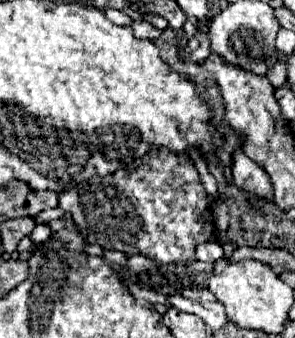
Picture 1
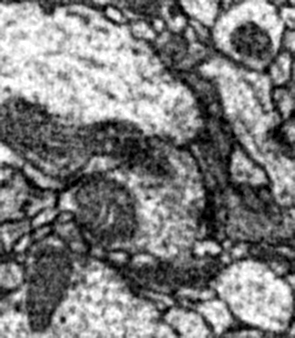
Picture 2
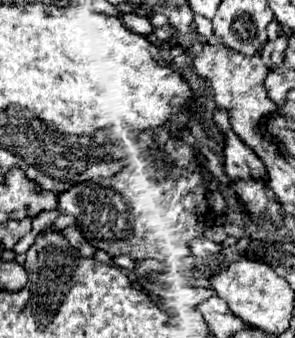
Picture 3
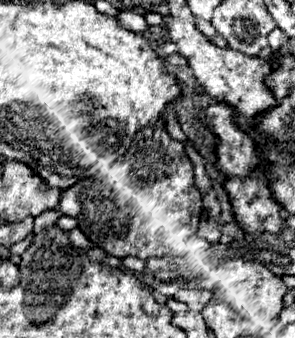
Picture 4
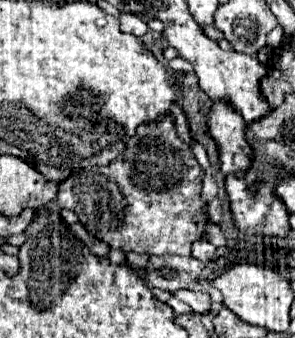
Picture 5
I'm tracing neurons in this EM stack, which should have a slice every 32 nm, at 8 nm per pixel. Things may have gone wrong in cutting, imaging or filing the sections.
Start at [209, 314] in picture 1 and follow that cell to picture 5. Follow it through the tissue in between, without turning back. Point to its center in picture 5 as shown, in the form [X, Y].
[229, 329]

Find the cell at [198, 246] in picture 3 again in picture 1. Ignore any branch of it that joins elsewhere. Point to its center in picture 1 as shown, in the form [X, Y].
[211, 252]

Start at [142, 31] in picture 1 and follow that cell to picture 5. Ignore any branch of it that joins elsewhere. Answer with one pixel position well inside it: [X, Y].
[134, 24]

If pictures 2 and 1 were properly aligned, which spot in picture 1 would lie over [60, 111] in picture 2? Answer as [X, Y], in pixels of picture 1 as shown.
[55, 112]

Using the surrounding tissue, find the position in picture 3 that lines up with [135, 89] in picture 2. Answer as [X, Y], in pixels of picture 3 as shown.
[131, 84]

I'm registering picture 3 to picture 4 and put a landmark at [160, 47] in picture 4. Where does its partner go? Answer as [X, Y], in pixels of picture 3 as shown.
[164, 49]

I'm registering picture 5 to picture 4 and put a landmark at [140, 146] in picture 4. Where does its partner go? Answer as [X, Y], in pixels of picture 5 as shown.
[144, 148]

